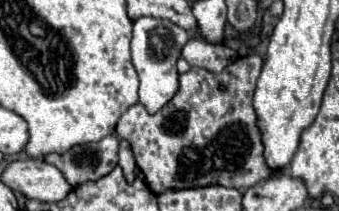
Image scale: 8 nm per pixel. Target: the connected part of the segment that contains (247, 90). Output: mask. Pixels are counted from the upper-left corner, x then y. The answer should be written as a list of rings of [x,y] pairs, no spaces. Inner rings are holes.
[[[248,55],[230,63],[222,73],[192,67],[188,73],[180,75],[180,91],[176,93],[176,97],[156,115],[146,113],[146,109],[136,103],[120,117],[116,135],[132,145],[136,165],[146,173],[146,183],[154,193],[162,193],[166,189],[206,187],[214,183],[246,191],[258,181],[266,181],[278,175],[278,171],[270,169],[264,161],[262,131],[258,129],[258,117],[252,107],[256,77],[262,71],[262,63],[264,61],[260,55]]]

